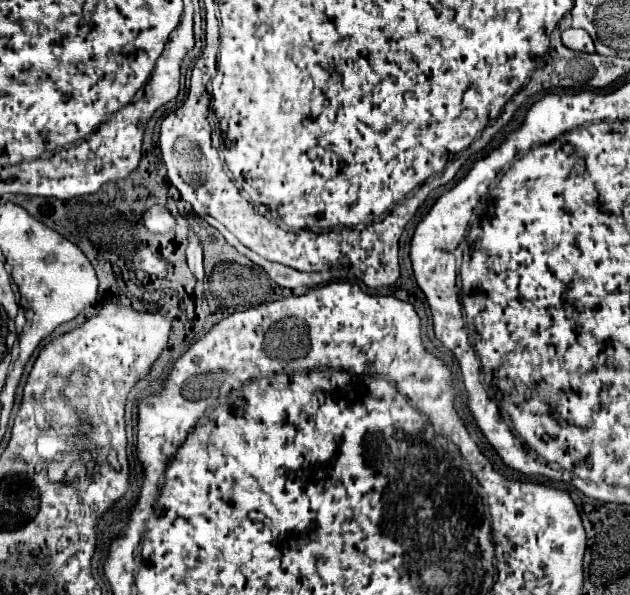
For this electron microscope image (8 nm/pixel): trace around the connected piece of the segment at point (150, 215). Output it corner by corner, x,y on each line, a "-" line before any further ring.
152,206
152,208
144,210
142,220
150,232
158,232
158,234
168,232
176,224
176,220
172,218
172,214
168,212
166,206

